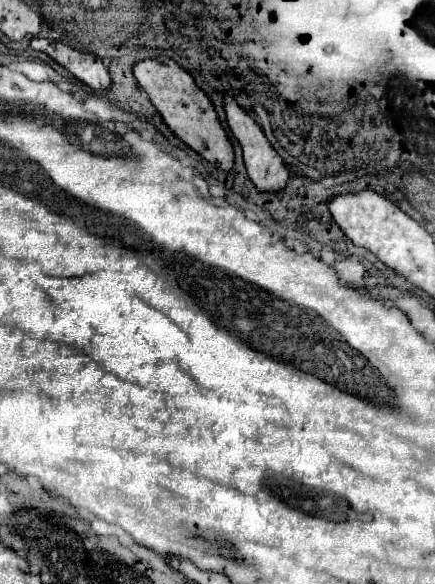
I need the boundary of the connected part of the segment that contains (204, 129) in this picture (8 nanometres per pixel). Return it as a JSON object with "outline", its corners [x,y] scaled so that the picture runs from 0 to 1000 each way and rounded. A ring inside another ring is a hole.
{"outline":[[[359,98],[326,104],[308,115],[308,132],[322,142],[322,149],[340,159],[349,180],[372,197],[377,211],[391,217],[391,224],[423,241],[437,255],[446,255],[460,269],[469,269],[478,279],[497,283],[501,289],[529,296],[538,289],[538,252],[506,214],[506,204],[492,190],[487,173],[474,166],[474,159],[446,142],[441,128],[428,125],[418,115],[409,115],[405,104],[386,98]]]}

